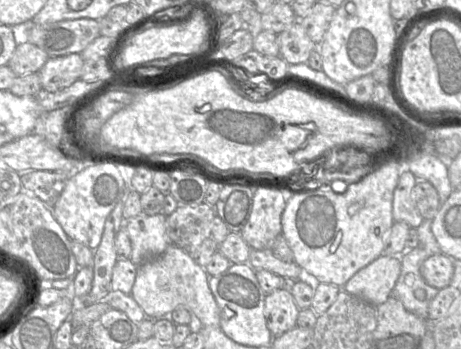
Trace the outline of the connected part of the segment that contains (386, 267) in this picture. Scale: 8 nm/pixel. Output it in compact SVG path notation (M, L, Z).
M381 255L356 272L343 288L377 307L392 295L400 273L400 256Z

